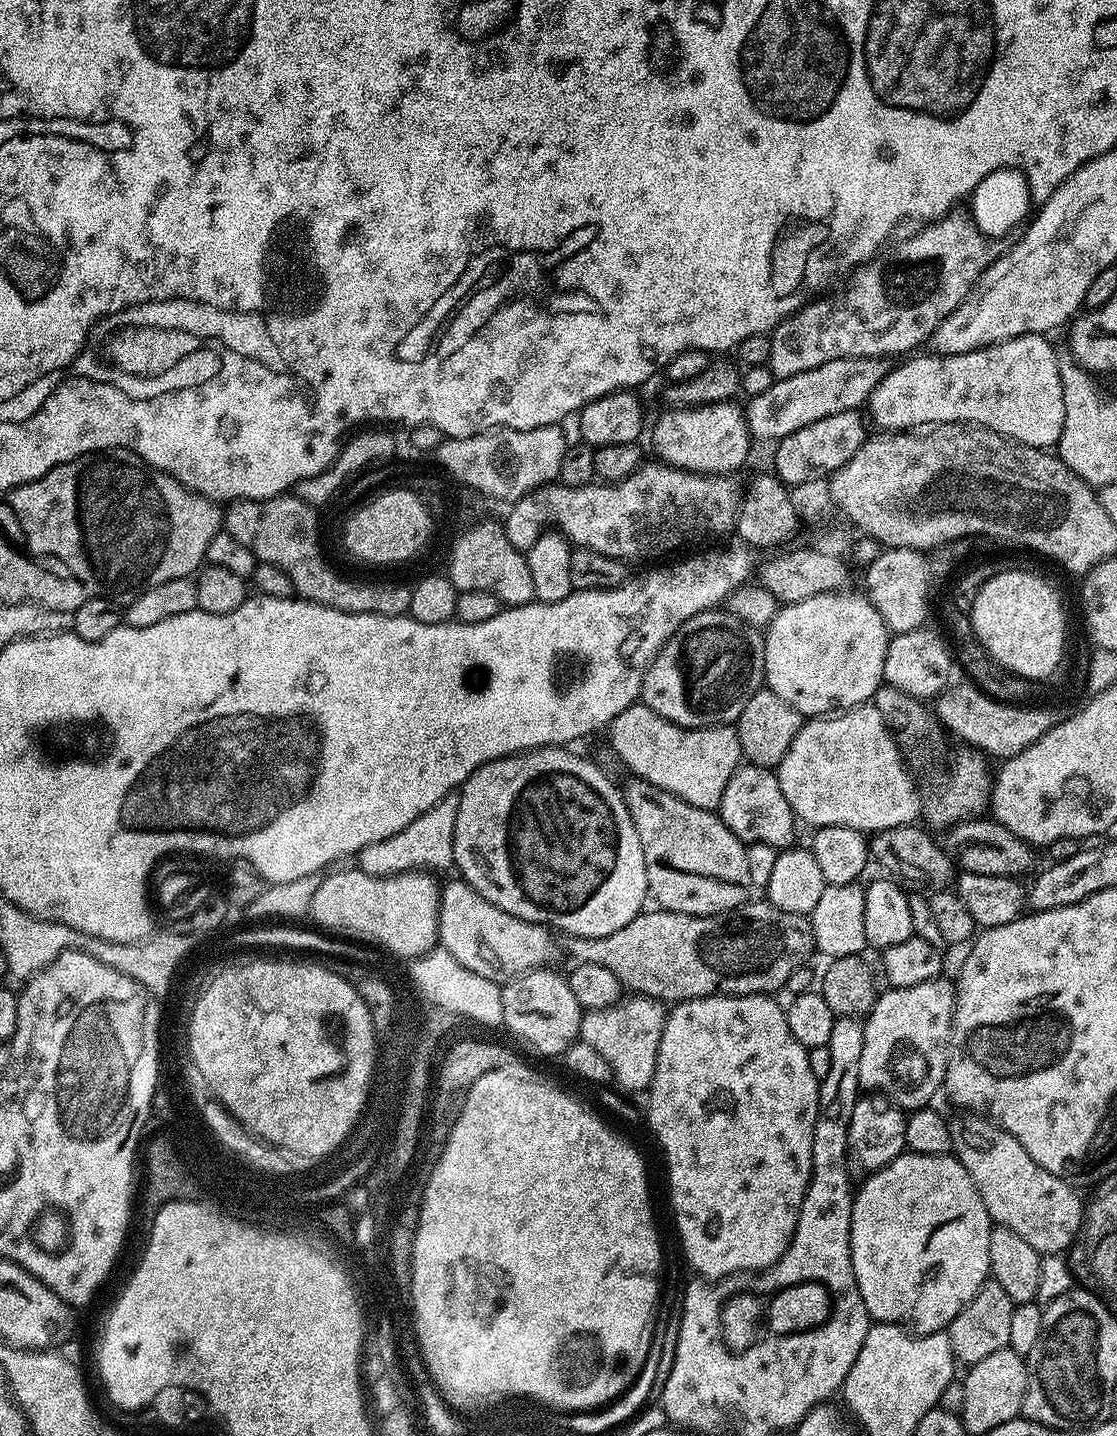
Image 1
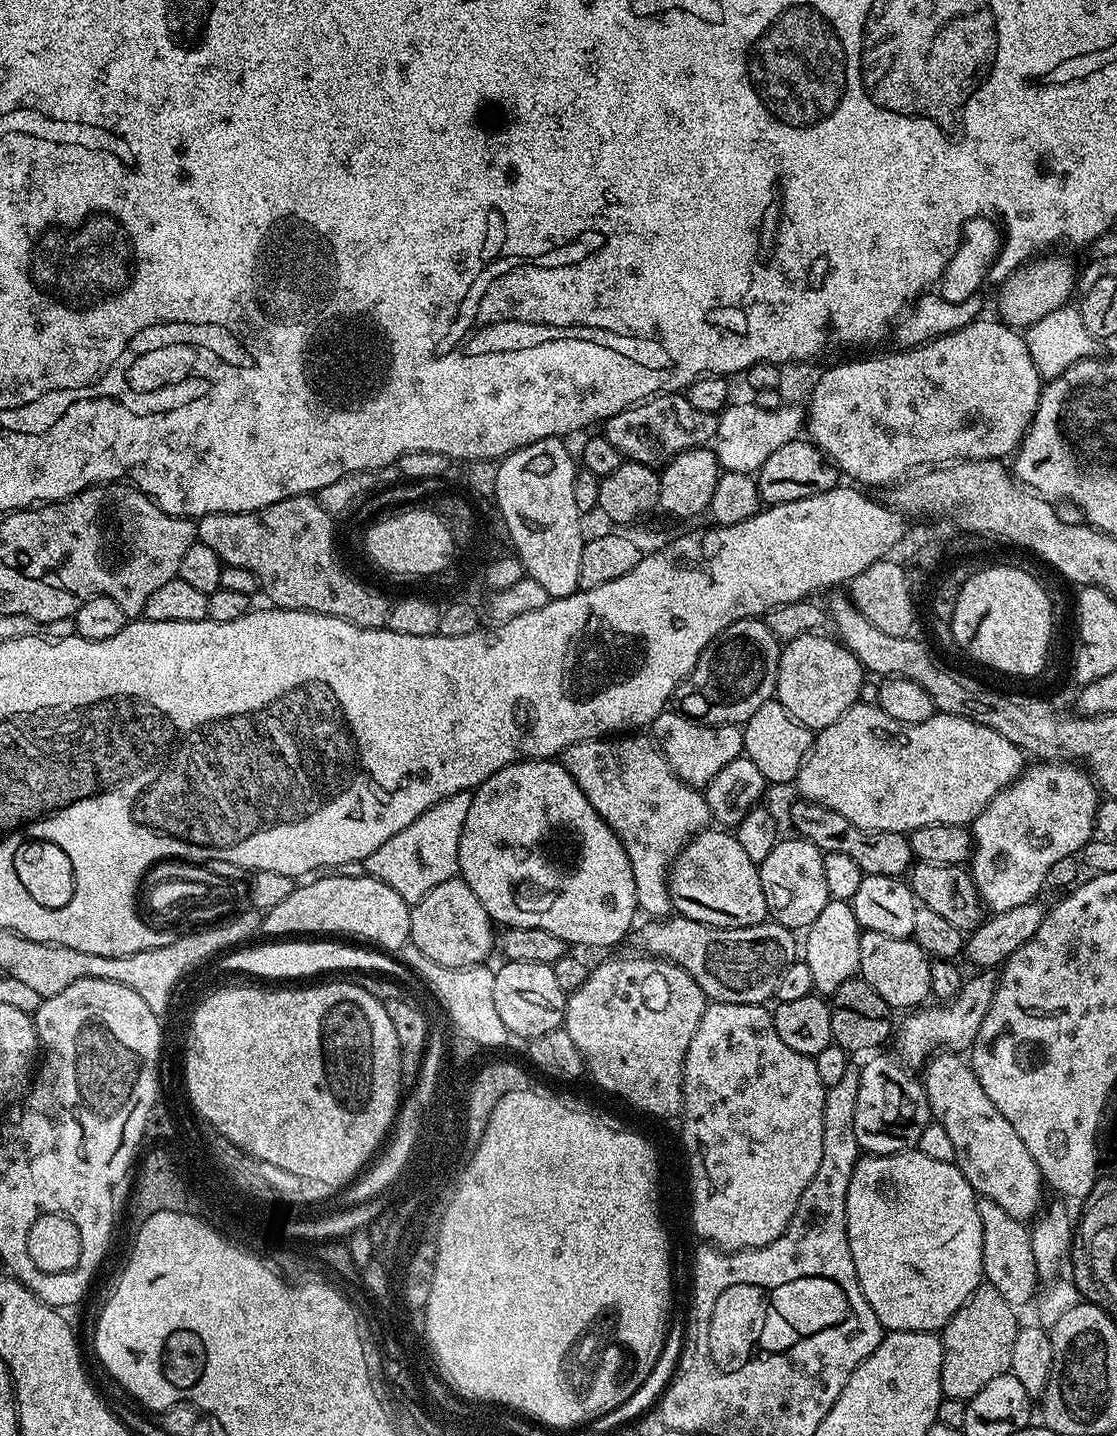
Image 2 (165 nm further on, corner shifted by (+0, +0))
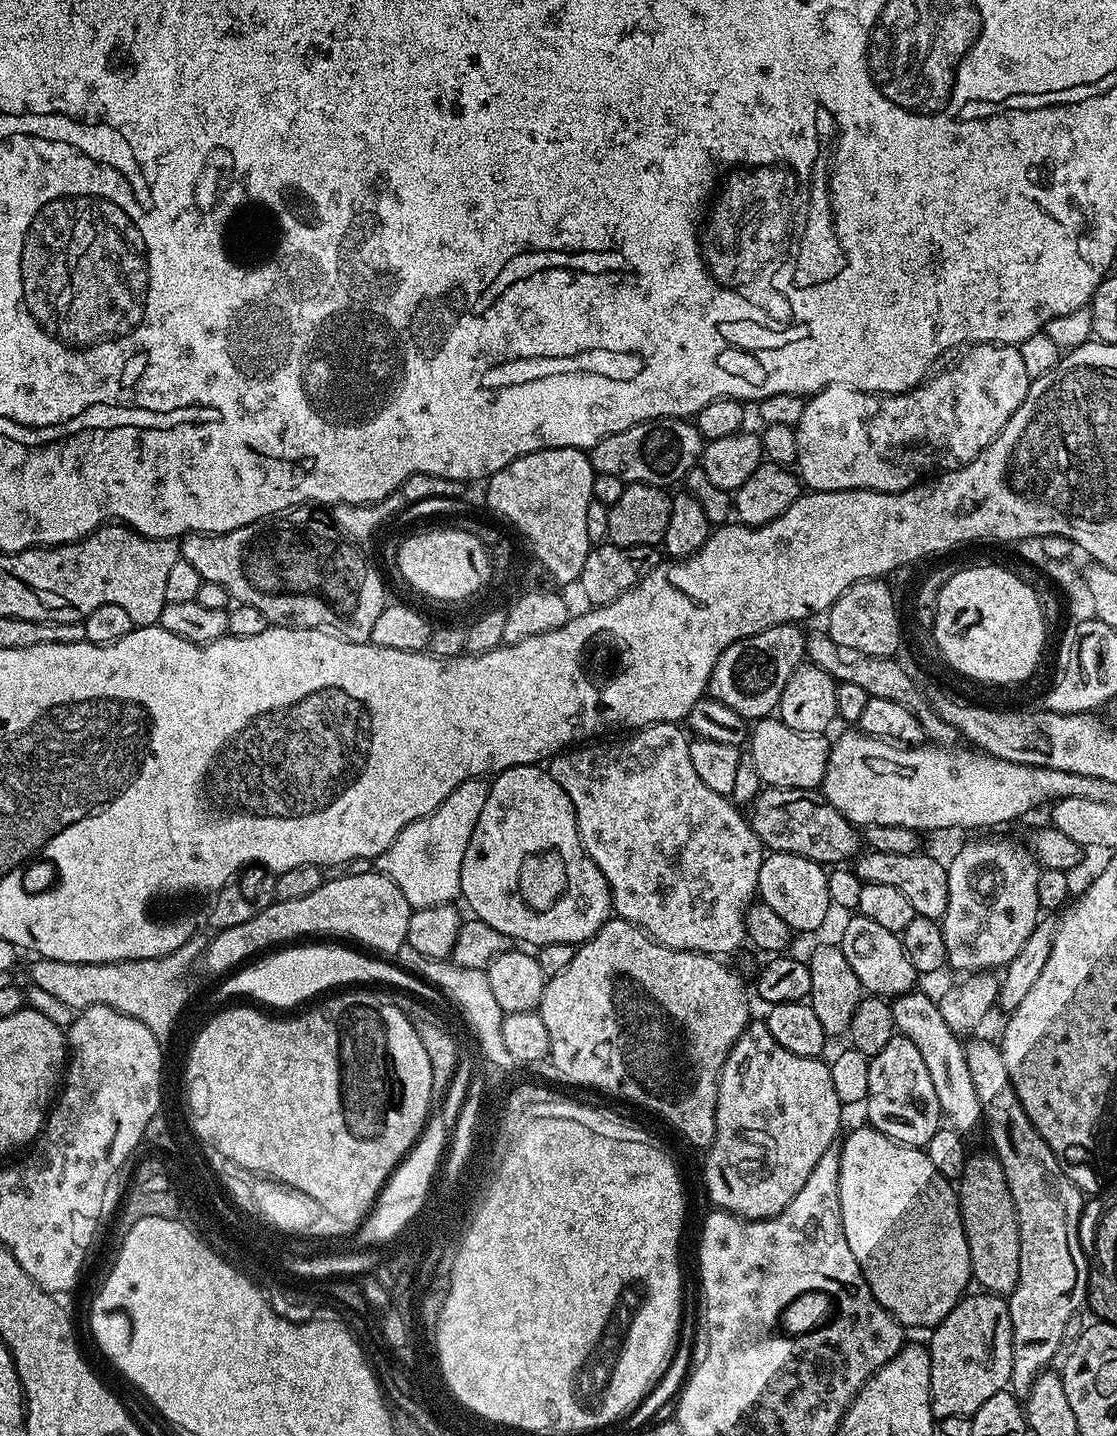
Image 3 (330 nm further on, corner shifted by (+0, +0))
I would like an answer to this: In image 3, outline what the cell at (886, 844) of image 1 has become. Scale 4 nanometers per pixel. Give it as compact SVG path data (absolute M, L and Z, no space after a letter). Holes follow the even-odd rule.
M761 787L750 805L750 823L768 852L785 852L810 858L815 864L844 866L862 852L862 832L819 791L810 788Z

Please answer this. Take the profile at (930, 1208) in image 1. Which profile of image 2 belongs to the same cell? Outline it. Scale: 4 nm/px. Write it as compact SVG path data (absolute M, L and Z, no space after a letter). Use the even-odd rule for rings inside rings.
M919 1150L899 1152L889 1156L861 1155L854 1166L854 1174L850 1178L850 1190L846 1194L846 1222L848 1223L848 1245L854 1258L854 1270L858 1274L858 1282L862 1286L862 1294L866 1302L870 1302L870 1310L878 1314L878 1322L888 1332L934 1332L939 1333L948 1319L968 1301L970 1294L982 1283L984 1267L982 1266L982 1218L978 1214L978 1197L970 1182L961 1174L955 1163L934 1162L934 1158L926 1158Z

